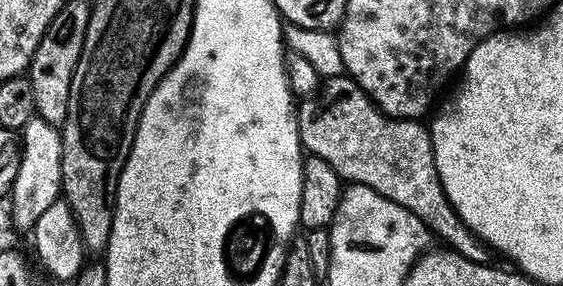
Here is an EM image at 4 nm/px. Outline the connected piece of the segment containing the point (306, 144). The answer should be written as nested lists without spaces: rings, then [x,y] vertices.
[[[347,74],[325,79],[320,91],[299,105],[298,119],[301,145],[311,155],[330,162],[341,181],[370,186],[382,198],[398,202],[418,217],[433,237],[441,236],[451,251],[470,258],[470,262],[487,264],[493,259],[492,249],[464,225],[446,198],[434,162],[432,133],[421,121],[388,116]]]

